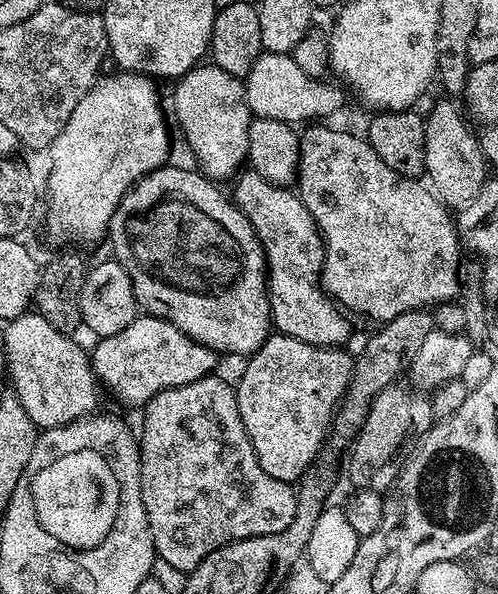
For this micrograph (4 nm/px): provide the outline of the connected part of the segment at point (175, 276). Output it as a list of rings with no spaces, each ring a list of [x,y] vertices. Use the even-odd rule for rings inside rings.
[[[173,165],[160,167],[126,192],[126,198],[118,206],[118,214],[110,218],[110,227],[122,227],[122,236],[118,239],[123,249],[120,262],[132,281],[139,308],[145,314],[168,321],[180,329],[180,333],[215,353],[227,351],[230,355],[249,357],[263,347],[272,334],[266,252],[249,217],[227,196],[226,200],[218,187],[221,186],[205,174],[197,175]],[[141,199],[154,204],[130,219],[130,203],[138,203]]]

